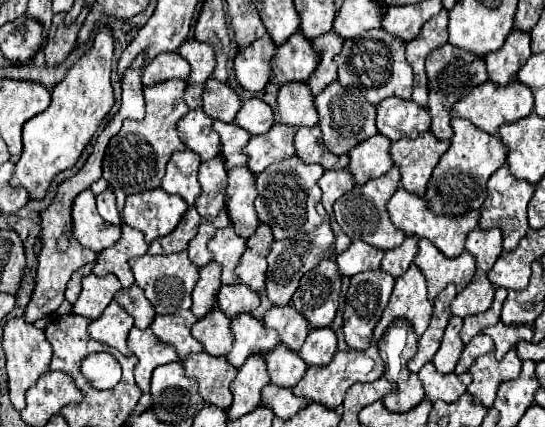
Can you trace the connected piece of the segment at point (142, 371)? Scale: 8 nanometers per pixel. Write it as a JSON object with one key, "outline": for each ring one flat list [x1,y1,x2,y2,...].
{"outline":[[133,328,129,332,127,346,139,360,139,364,135,366,135,382,143,394,149,392,149,380,151,380,151,372,155,370,155,366,179,360,173,348,157,340,157,336,149,328,147,330]]}

